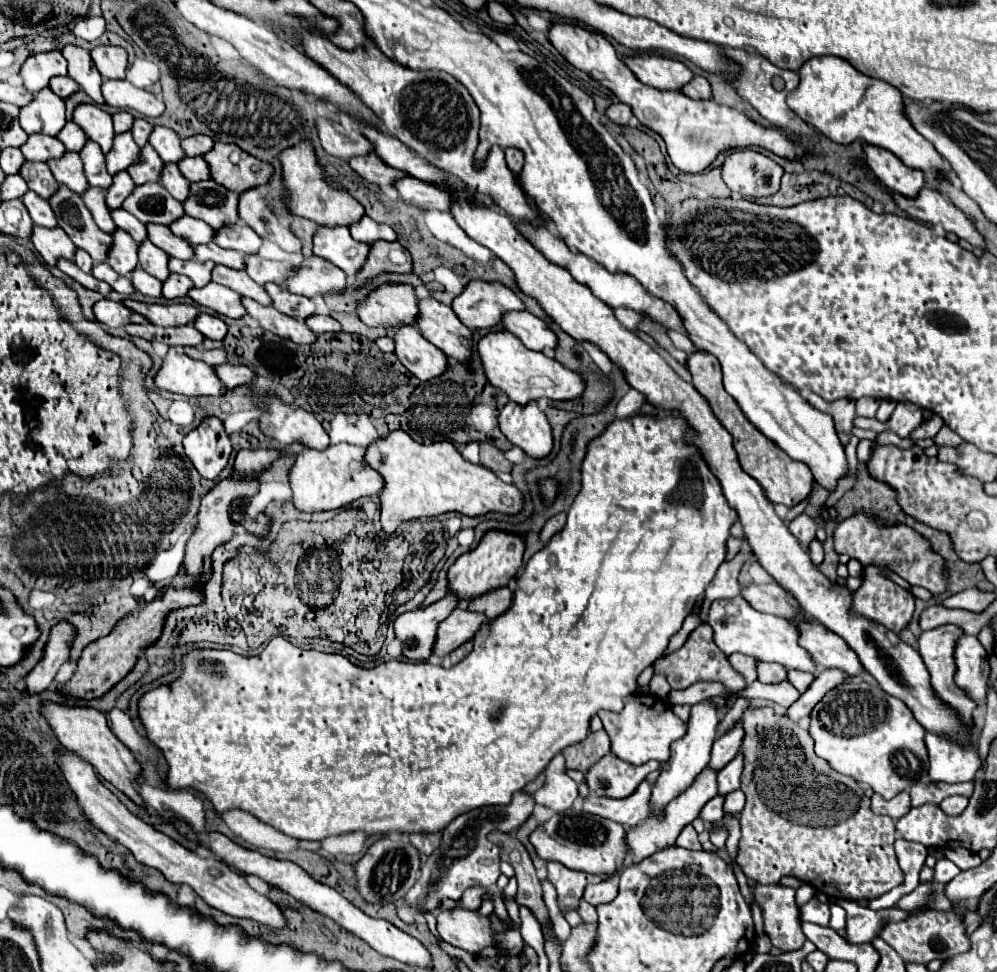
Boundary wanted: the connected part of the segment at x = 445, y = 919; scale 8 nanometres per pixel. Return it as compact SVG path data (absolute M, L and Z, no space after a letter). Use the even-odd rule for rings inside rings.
M452 909L440 911L438 919L438 933L444 941L460 947L468 953L478 953L480 949L492 945L492 927L488 917L480 917L476 911L466 909Z

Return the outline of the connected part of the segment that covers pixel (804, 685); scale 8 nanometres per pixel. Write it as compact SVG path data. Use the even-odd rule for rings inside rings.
M788 671L788 681L802 693L808 689L810 681L814 679L812 673L802 673L802 671Z

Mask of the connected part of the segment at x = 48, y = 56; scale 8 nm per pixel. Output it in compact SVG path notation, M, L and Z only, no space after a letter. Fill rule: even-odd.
M60 51L34 53L22 63L18 71L18 77L30 93L42 89L42 85L48 85L50 77L54 75L66 75L66 59Z

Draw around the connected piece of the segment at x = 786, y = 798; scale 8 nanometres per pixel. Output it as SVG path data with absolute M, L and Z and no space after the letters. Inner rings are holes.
M770 707L746 709L742 719L746 725L746 737L742 743L742 753L746 757L742 791L746 795L746 805L740 813L742 839L738 845L736 863L746 877L758 881L754 895L764 911L764 931L772 945L782 951L794 951L800 949L806 941L801 924L798 923L800 909L795 901L796 890L778 887L778 881L784 875L792 875L812 883L832 899L858 901L880 897L888 889L902 883L902 871L894 857L896 827L894 819L880 817L870 811L870 797L864 795L854 779L834 773L834 769L830 769L830 765L826 765L826 761L814 753L814 743L810 741L806 729L798 727L788 717L776 713Z

